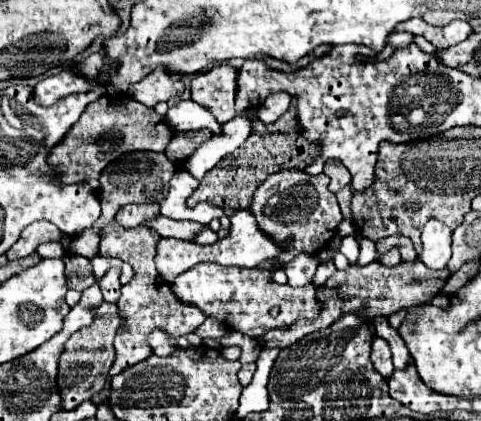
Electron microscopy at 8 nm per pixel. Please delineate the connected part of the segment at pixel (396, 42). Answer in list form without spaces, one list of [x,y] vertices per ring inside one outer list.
[[[393,32],[387,40],[387,46],[391,48],[405,48],[409,42],[413,42],[413,36],[409,32]]]

